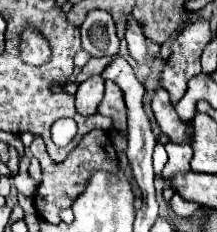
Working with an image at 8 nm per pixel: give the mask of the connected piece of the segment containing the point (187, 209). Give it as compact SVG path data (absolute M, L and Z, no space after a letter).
M178 196L170 200L170 206L172 206L172 210L174 210L178 216L192 216L196 210L200 210L198 204L188 202L188 200L184 200L184 198L178 198Z

